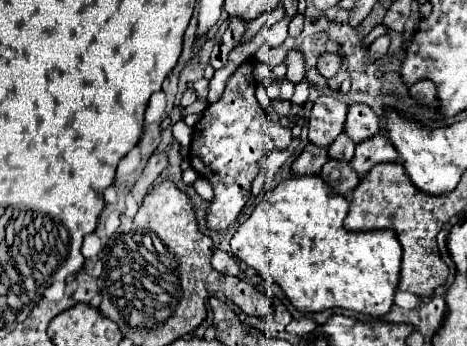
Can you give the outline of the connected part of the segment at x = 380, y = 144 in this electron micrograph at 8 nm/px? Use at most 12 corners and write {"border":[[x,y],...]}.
{"border":[[383,133],[357,145],[351,167],[359,177],[373,165],[399,161]]}

